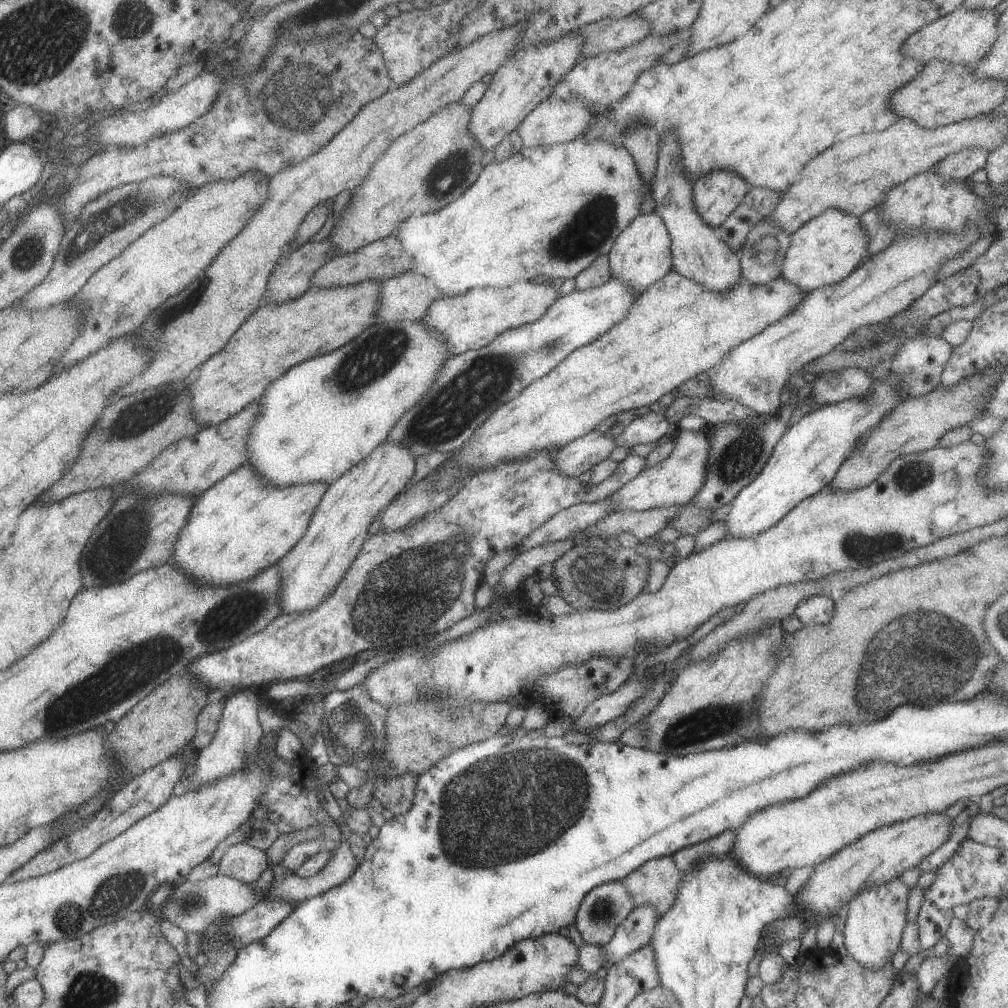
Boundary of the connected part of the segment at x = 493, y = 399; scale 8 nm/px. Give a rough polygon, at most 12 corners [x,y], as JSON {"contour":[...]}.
{"contour":[[611,277],[447,357],[385,441],[455,452],[638,296]]}

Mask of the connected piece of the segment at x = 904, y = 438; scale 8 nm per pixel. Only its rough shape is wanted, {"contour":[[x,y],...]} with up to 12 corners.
{"contour":[[1001,372],[897,403],[829,487],[867,486],[897,457],[984,416]]}

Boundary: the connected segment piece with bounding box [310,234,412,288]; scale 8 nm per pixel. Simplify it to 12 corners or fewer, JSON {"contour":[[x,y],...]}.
{"contour":[[391,234],[329,259],[319,288],[379,282],[411,268]]}

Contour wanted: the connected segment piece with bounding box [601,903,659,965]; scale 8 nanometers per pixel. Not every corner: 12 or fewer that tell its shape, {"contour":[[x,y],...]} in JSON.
{"contour":[[636,906],[601,947],[606,964],[649,943],[654,906]]}

